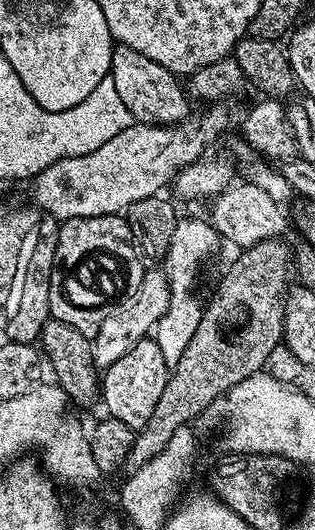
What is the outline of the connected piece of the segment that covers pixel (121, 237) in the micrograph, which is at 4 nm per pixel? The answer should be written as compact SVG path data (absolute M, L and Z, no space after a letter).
M120 215L79 218L78 220L72 221L71 226L58 227L57 245L53 251L52 278L49 279L49 314L52 319L58 320L59 322L67 322L67 326L75 326L75 330L86 334L92 333L98 328L100 325L99 316L95 312L77 310L77 308L65 304L61 300L61 290L57 286L59 286L61 270L67 270L79 258L79 254L83 254L83 252L87 252L91 248L103 248L105 254L107 254L107 250L111 250L113 254L123 256L119 260L121 260L123 268L127 268L127 272L129 272L129 277L124 282L119 282L119 290L117 292L109 292L107 296L99 296L99 304L103 306L103 310L107 310L108 312L115 310L115 306L120 301L125 300L131 294L135 294L135 290L139 290L139 282L143 282L147 271L146 265L143 263L143 257L138 251L137 245L134 244L132 232L123 223Z

